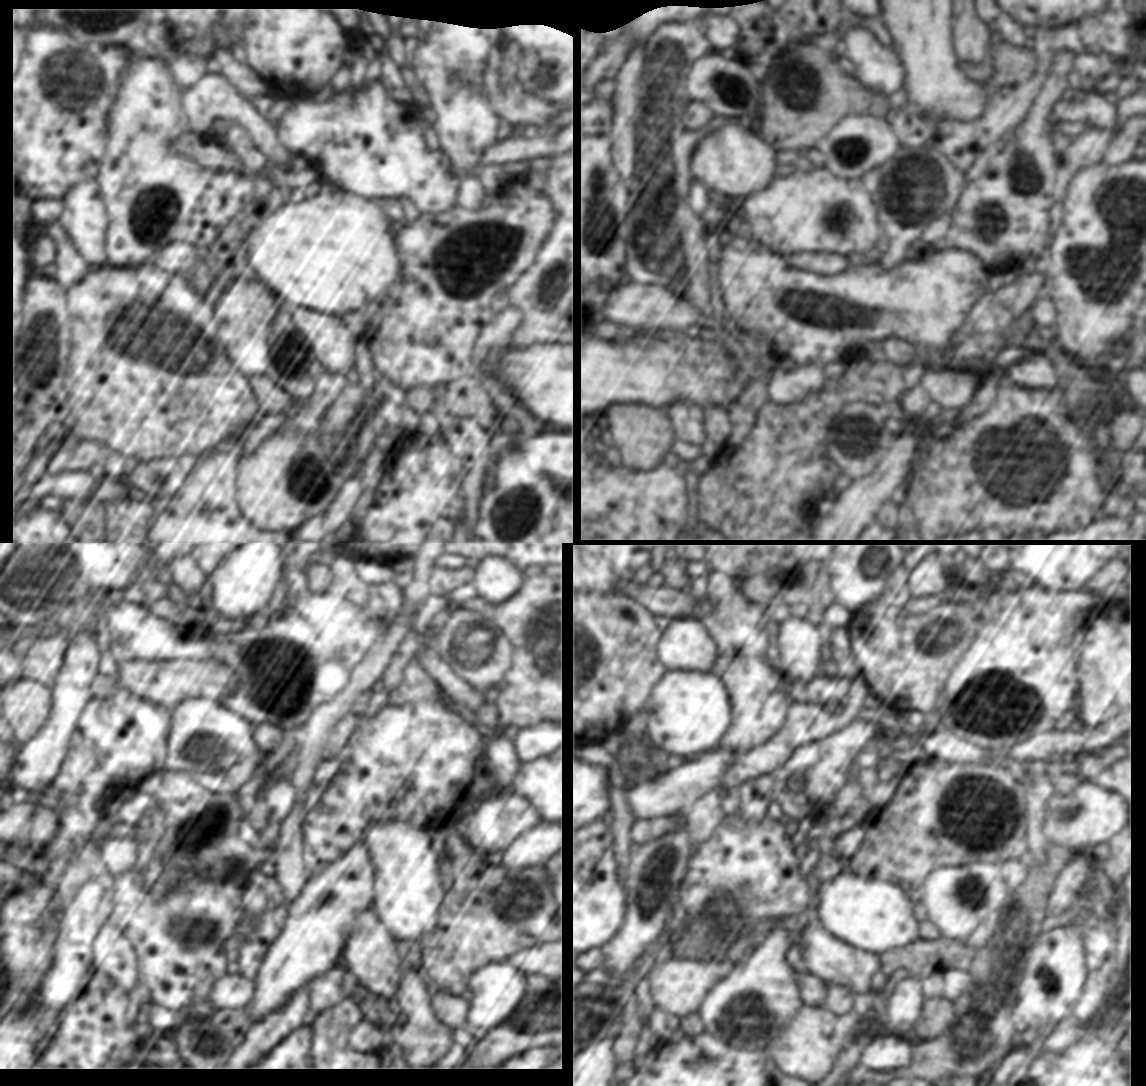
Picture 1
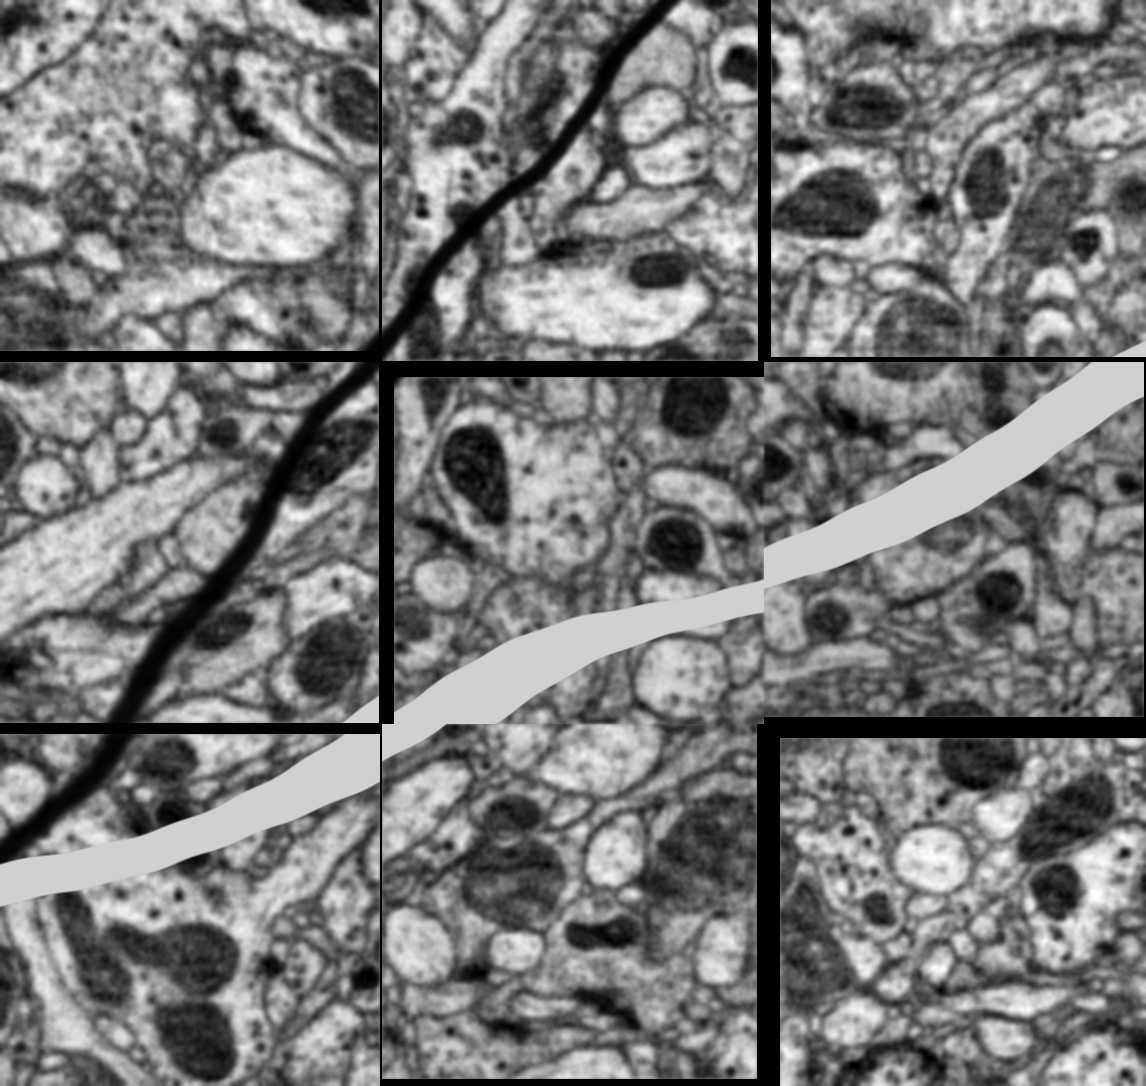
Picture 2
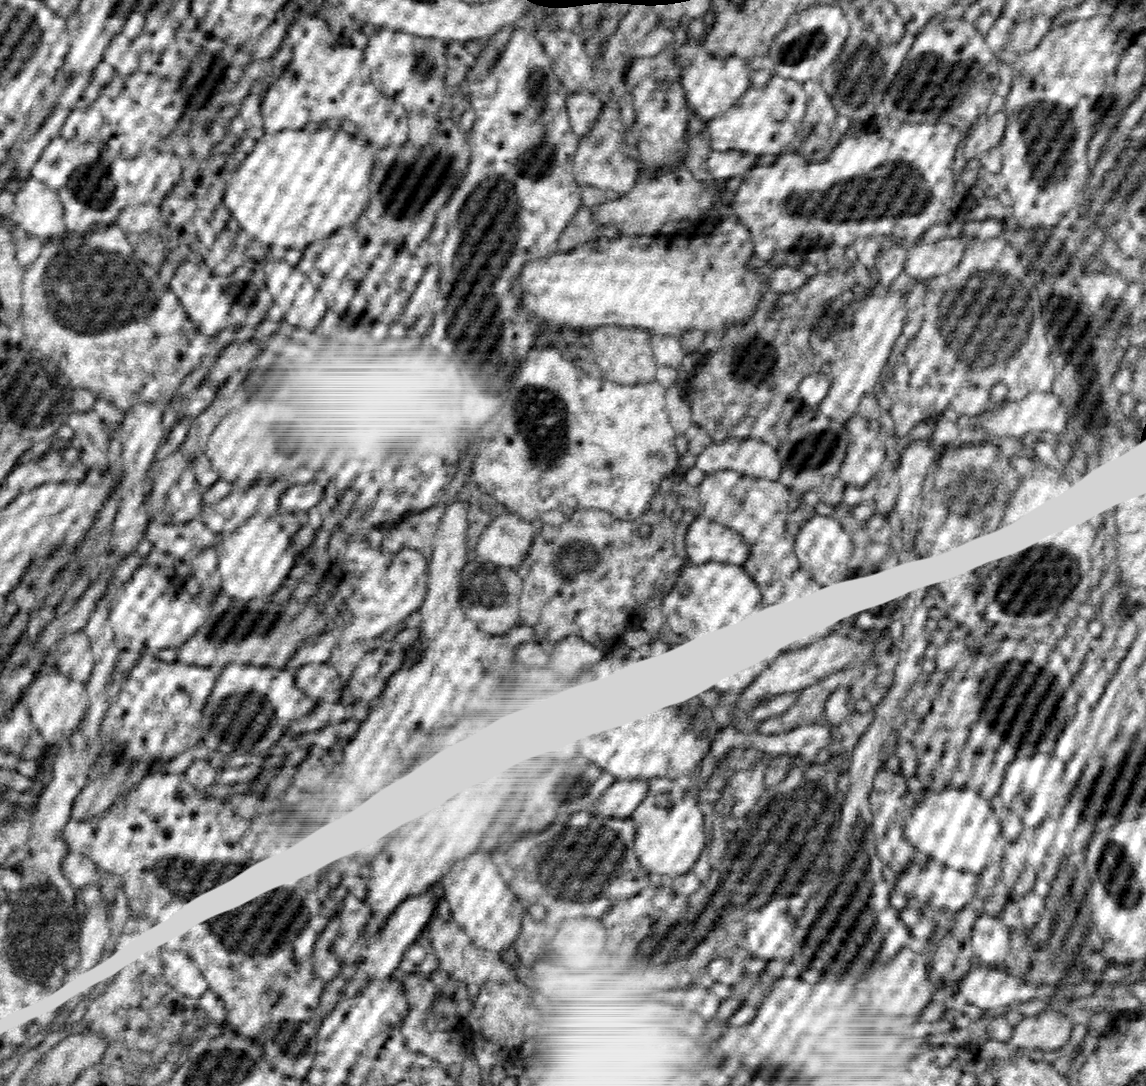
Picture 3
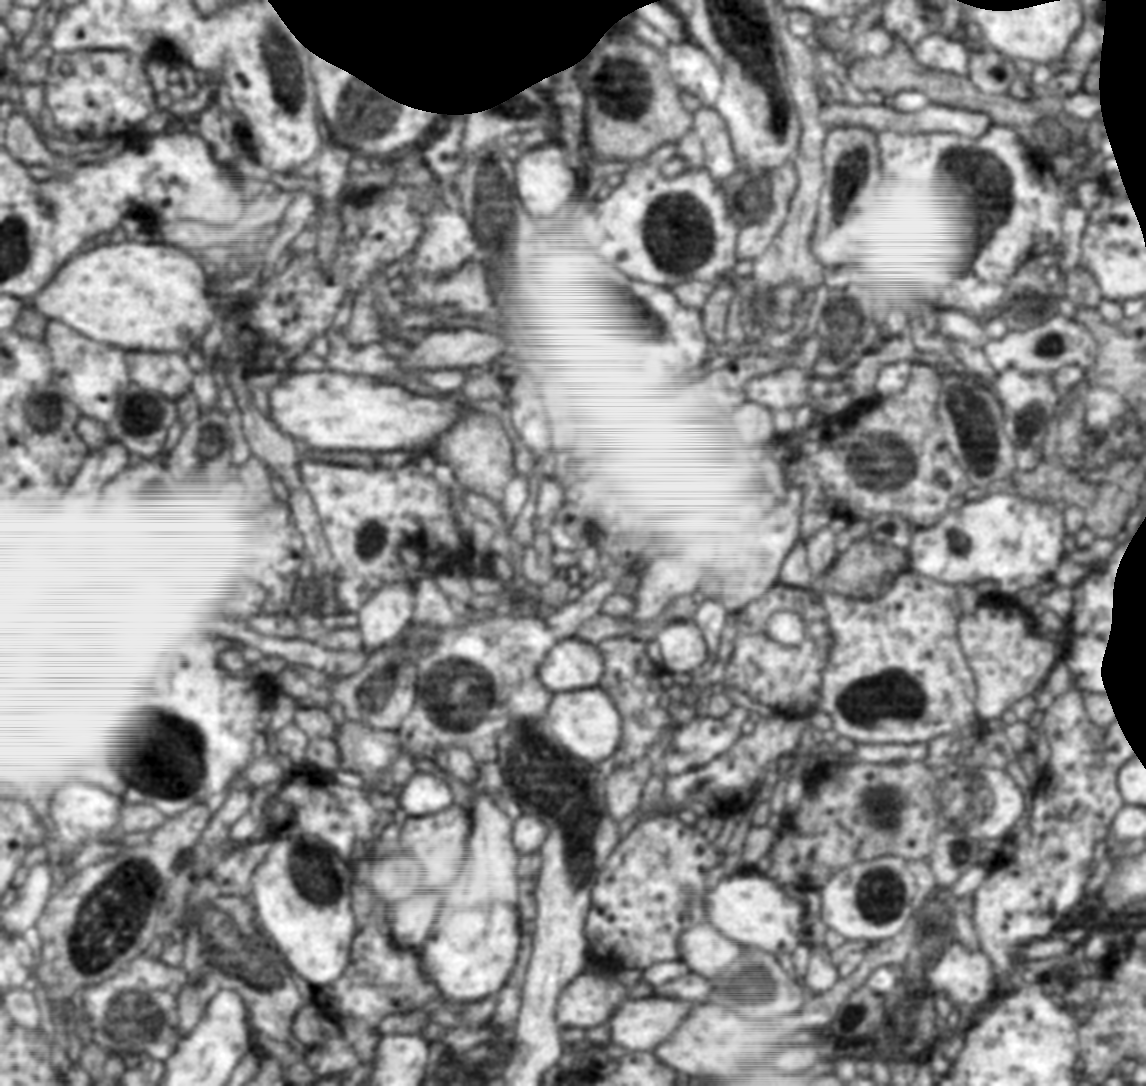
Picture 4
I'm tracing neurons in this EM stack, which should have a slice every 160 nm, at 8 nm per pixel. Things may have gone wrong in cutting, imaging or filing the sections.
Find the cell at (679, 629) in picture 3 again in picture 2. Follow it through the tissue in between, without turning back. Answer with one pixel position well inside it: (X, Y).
(679, 677)

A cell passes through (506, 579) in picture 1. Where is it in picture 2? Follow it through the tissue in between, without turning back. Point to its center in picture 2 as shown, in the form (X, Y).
(442, 580)

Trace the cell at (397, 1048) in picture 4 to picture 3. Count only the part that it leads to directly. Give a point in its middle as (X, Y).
(578, 942)

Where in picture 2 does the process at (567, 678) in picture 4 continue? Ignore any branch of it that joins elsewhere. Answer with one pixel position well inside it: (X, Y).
(654, 587)

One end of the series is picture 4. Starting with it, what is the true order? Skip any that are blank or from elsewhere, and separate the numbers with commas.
4, 1, 3, 2

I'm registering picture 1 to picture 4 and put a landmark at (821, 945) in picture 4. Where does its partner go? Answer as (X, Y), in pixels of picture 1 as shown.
(901, 941)

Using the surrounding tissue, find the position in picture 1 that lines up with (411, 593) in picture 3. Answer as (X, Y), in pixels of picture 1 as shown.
(396, 647)

